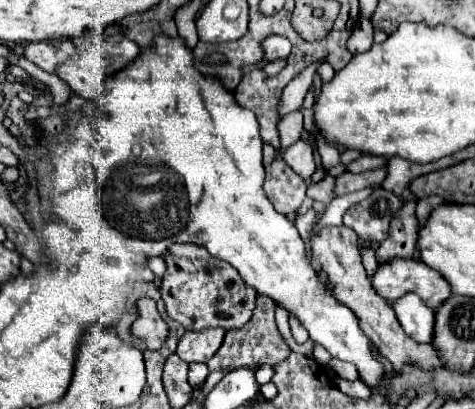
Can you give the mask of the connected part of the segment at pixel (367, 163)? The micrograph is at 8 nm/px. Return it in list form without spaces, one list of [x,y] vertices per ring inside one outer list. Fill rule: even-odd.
[[[362,155],[354,163],[350,163],[346,169],[352,171],[352,173],[362,173],[362,171],[376,169],[376,167],[386,167],[386,165],[388,165],[388,157],[368,157],[368,155]]]

